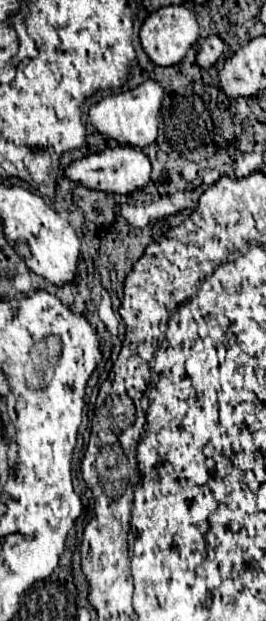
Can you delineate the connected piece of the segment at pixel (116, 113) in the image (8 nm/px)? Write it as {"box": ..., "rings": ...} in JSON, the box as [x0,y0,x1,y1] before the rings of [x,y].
{"box":[90,81,164,147],"rings":[[[144,81],[136,89],[104,97],[100,103],[90,107],[90,123],[108,139],[114,139],[130,147],[148,147],[158,137],[160,107],[164,99],[164,89],[156,81]]]}

